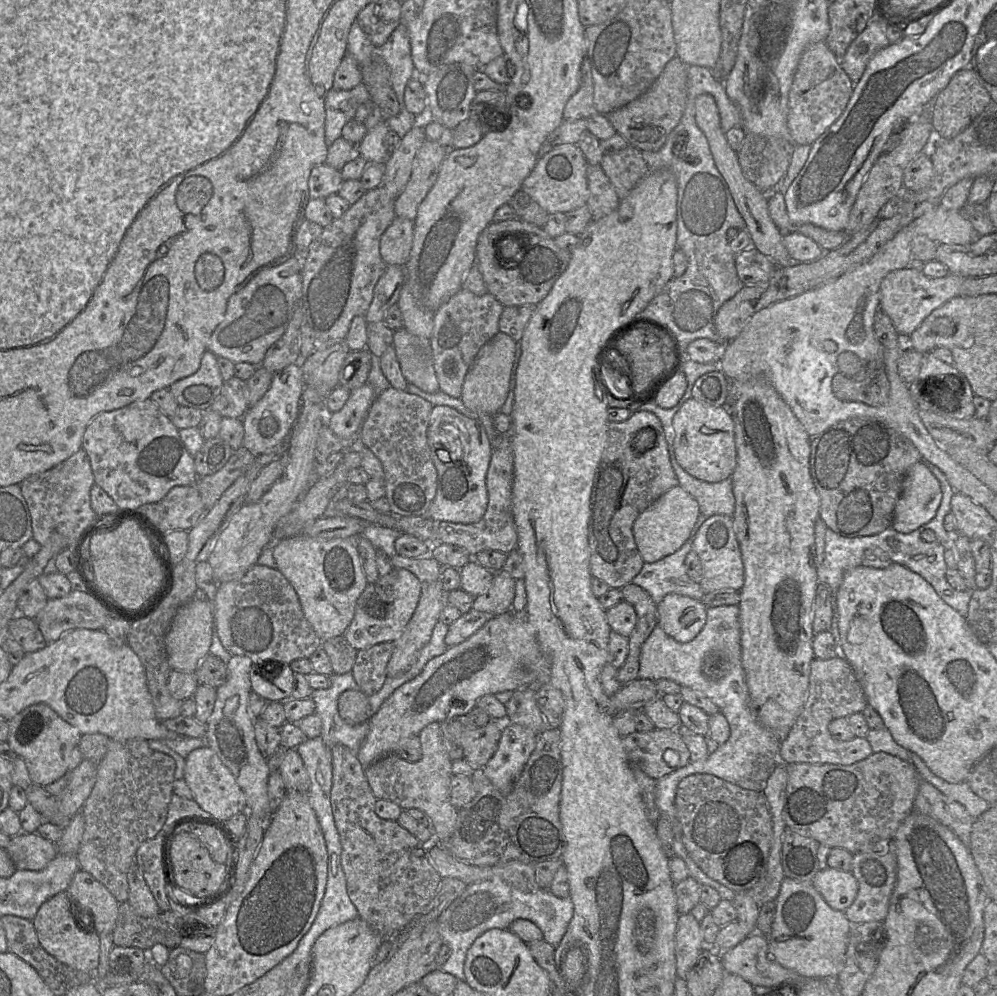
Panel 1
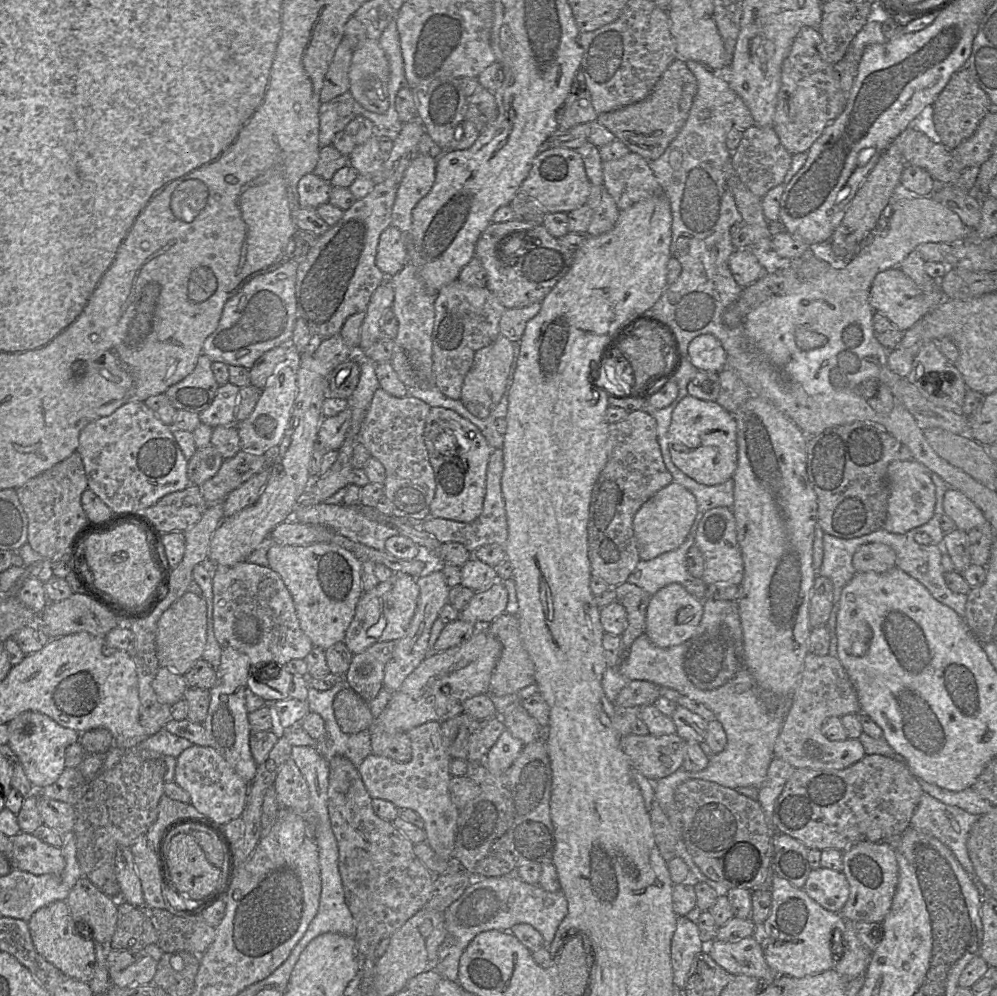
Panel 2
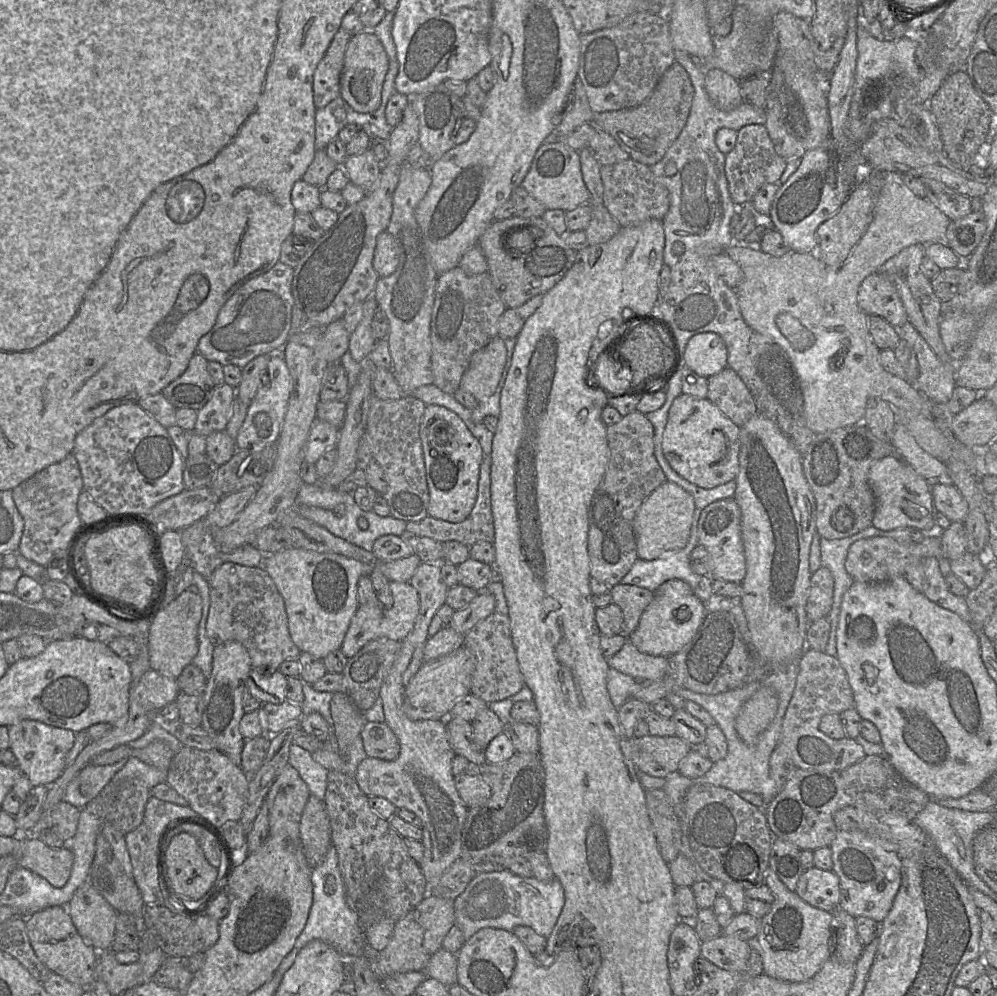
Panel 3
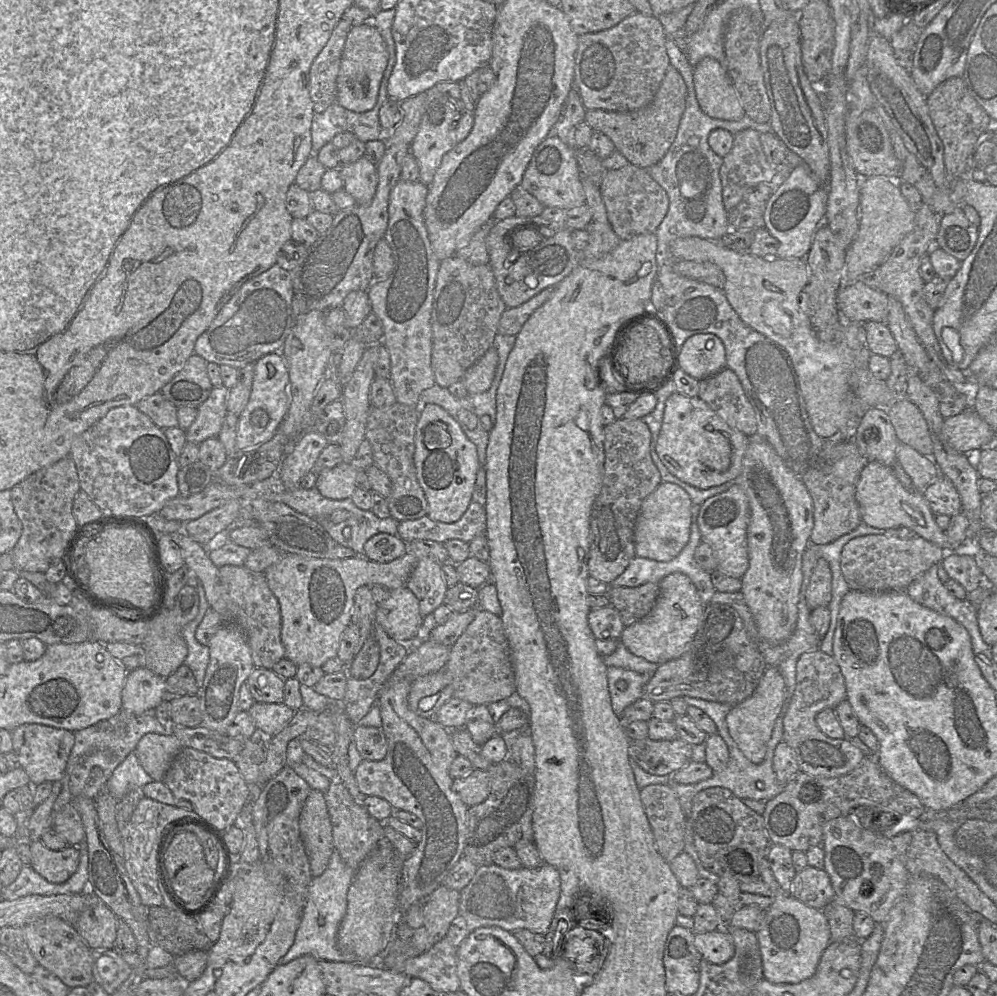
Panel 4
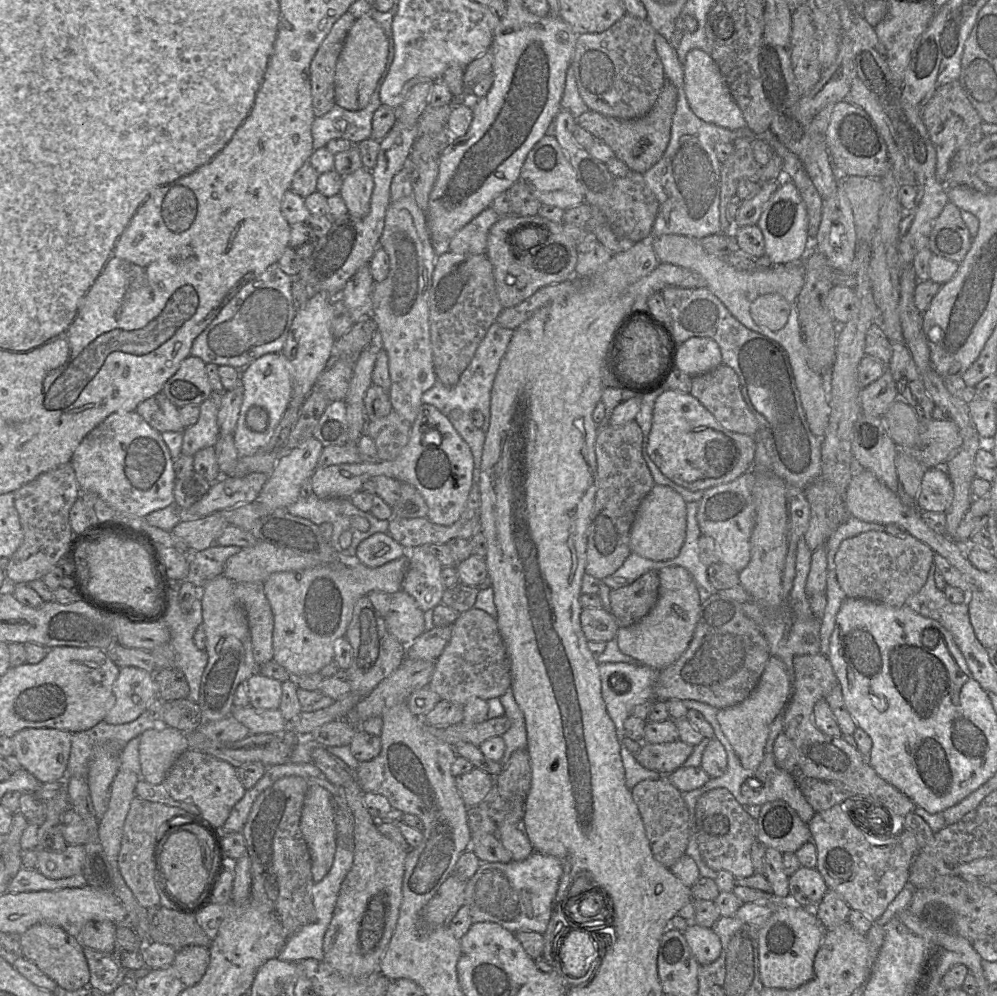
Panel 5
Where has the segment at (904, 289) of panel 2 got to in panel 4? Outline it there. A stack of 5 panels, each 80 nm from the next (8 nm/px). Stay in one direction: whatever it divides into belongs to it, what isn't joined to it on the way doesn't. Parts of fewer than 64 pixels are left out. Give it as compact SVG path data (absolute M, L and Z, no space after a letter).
M856 281L839 289L836 302L839 313L850 321L886 323L889 297L880 290Z

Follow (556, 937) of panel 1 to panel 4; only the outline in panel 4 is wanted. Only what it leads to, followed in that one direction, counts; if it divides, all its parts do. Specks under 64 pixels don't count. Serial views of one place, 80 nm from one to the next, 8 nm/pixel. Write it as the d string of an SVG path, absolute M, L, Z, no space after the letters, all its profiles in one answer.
M491 863L478 866L471 881L459 892L459 915L465 919L470 932L480 927L497 926L509 932L528 929L533 933L545 936L559 900L560 876L558 870L547 863L534 869L521 867L515 870Z

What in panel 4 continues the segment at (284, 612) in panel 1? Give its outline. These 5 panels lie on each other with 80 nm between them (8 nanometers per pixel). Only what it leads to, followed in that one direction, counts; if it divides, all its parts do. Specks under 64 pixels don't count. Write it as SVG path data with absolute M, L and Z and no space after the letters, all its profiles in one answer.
M225 565L219 568L220 597L206 611L198 625L195 637L202 645L209 642L216 631L225 623L233 623L244 632L250 647L254 667L272 667L285 658L281 641L280 605L270 590L264 572L254 572L244 566Z

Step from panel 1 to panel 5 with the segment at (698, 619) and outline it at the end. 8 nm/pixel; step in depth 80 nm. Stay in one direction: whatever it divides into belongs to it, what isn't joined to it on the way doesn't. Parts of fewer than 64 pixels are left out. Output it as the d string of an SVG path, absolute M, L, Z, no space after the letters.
M681 566L658 571L658 599L651 611L638 622L619 627L616 635L620 651L638 664L662 670L675 662L688 648L699 618L701 599L690 572Z

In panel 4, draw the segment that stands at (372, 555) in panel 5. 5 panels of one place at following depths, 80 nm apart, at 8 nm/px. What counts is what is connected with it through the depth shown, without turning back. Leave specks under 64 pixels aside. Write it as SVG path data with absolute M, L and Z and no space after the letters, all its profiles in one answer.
M378 533L372 536L364 545L363 557L379 562L387 563L408 552L408 544L398 535Z

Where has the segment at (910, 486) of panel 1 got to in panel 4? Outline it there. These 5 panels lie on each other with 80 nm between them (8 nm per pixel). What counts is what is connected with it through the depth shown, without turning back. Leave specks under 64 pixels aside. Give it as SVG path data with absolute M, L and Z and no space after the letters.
M870 461L861 471L856 486L856 500L860 506L862 522L874 528L888 529L906 527L918 536L950 550L945 531L935 521L935 516L923 491L907 489L895 474L894 467Z

